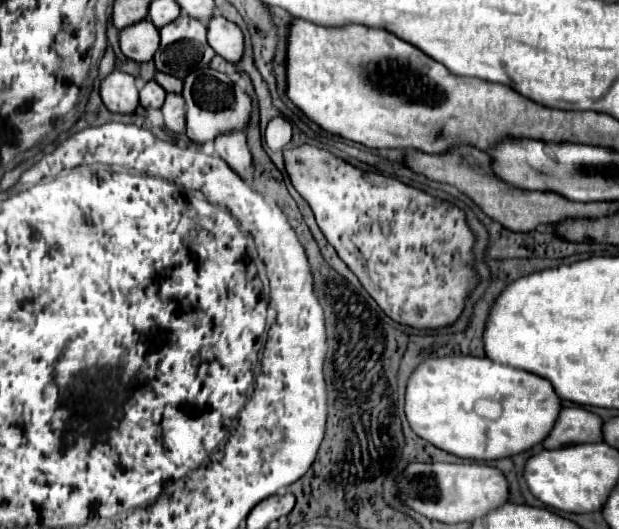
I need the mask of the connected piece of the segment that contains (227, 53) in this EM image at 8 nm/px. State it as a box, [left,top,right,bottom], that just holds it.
[207,16,245,64]

